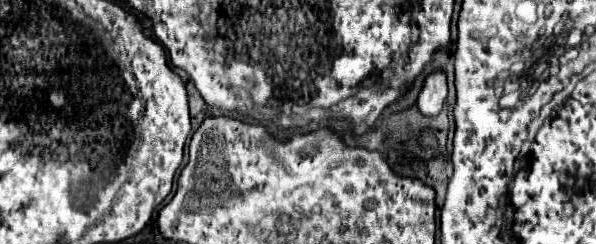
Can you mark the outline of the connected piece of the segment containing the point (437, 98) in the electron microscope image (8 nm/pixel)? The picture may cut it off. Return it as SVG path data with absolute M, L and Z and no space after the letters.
M437 72L437 74L431 74L425 84L423 84L423 90L419 94L419 100L417 100L417 106L419 106L419 112L427 118L435 118L443 104L445 104L445 98L447 98L447 80L445 80L445 74L443 72Z

